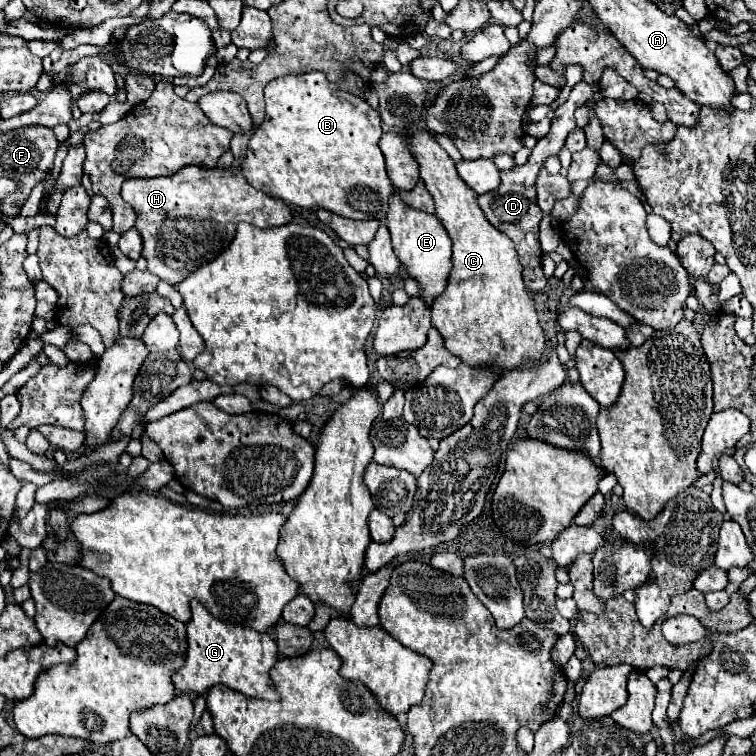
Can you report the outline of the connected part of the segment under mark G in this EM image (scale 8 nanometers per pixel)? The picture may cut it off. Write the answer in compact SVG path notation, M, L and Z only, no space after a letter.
M196 599L190 601L192 619L186 623L188 631L188 653L184 667L180 667L172 683L182 693L204 695L212 685L226 685L234 691L244 693L246 697L258 697L274 701L278 699L268 671L278 661L276 641L268 631L256 631L246 625L234 625L212 617Z

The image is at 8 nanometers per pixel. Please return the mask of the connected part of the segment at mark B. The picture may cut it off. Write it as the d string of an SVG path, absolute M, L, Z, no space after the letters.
M310 71L310 73L304 73L304 75L280 77L280 79L266 85L264 95L266 95L266 119L256 129L252 139L248 141L248 151L246 151L246 157L244 157L244 177L248 179L248 183L252 183L256 189L260 189L260 191L264 191L264 193L268 193L272 197L278 197L278 199L282 199L282 201L286 201L290 205L296 205L296 207L326 209L330 213L336 213L336 215L348 217L348 219L378 219L378 221L384 221L384 217L388 213L388 195L394 191L394 187L392 187L392 181L386 175L384 155L382 155L382 151L378 147L378 139L382 135L382 127L380 127L382 121L380 121L380 115L376 113L376 109L372 109L364 99L358 99L352 93L344 93L342 89L338 89L320 71Z

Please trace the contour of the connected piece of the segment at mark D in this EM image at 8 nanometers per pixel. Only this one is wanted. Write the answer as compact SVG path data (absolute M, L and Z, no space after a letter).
M582 81L578 85L574 85L570 97L566 103L562 103L558 109L556 109L556 115L552 119L552 127L550 127L550 133L546 137L542 137L536 147L532 149L530 153L530 159L526 161L526 165L522 167L514 167L510 171L502 171L500 173L500 189L496 191L490 191L486 195L480 195L478 197L478 205L480 209L484 211L486 219L502 233L506 233L514 245L516 245L516 251L518 251L518 257L520 257L520 265L522 265L522 277L524 277L524 283L528 289L532 287L544 287L546 285L546 277L542 273L542 249L540 249L540 241L538 241L538 225L542 221L542 211L536 203L536 189L534 189L534 181L536 181L536 175L540 171L540 167L544 165L546 157L550 155L558 155L560 147L564 145L568 133L572 129L576 129L576 121L574 121L574 111L584 105L588 99L592 99L592 95L598 91L598 85L584 85Z

